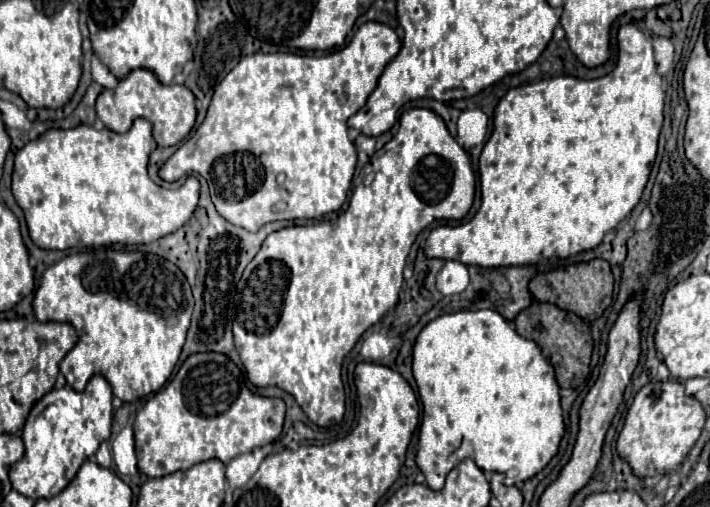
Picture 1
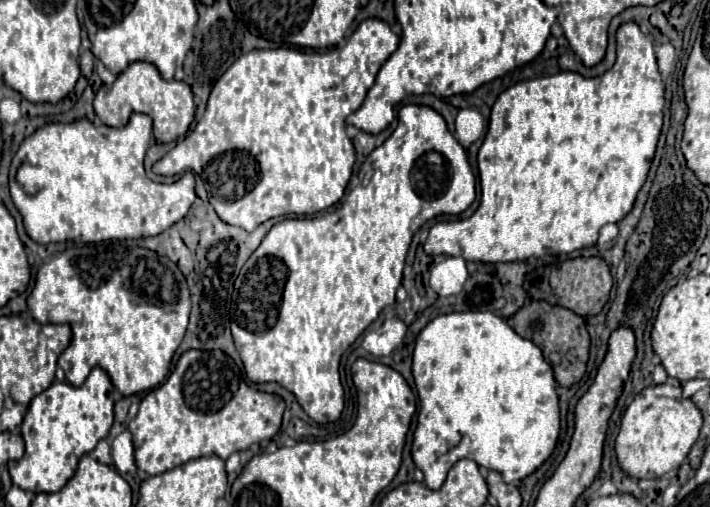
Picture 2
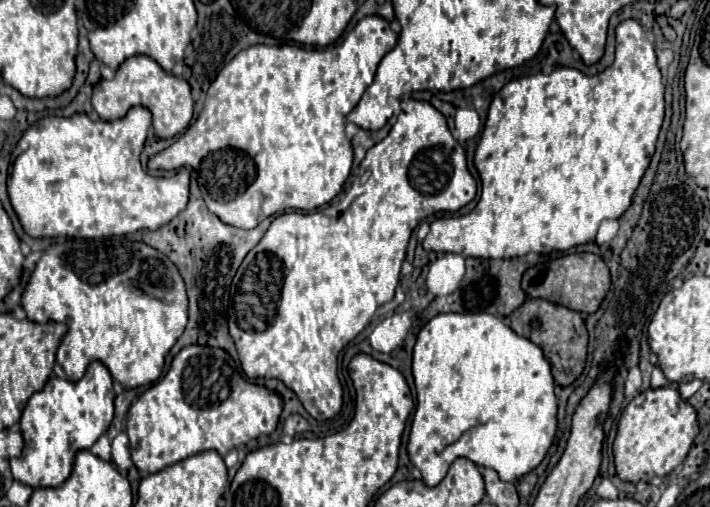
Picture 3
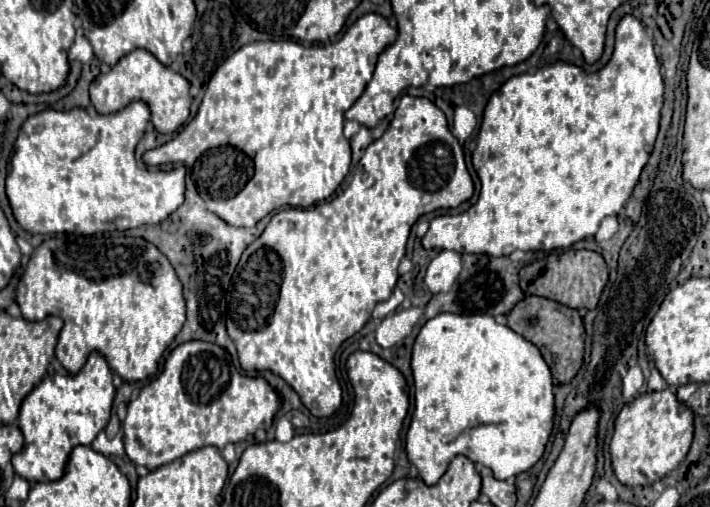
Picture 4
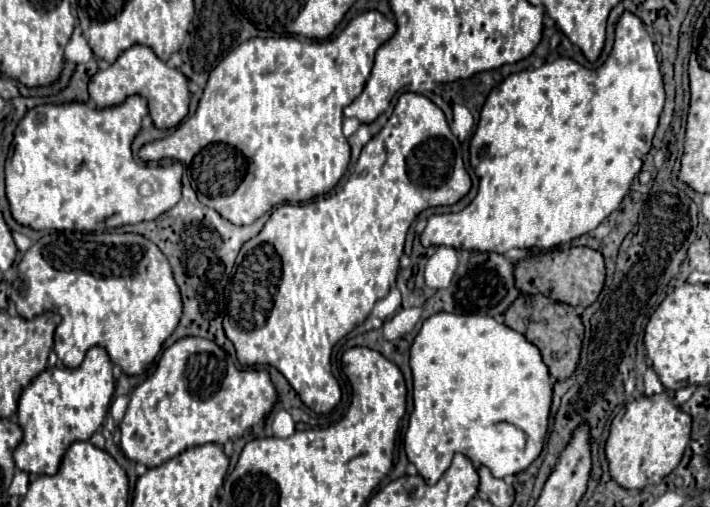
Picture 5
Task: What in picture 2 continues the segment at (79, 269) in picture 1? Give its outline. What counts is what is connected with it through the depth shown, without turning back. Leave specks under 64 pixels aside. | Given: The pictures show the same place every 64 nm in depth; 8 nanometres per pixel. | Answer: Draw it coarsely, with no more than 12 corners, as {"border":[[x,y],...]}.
{"border":[[80,244],[38,268],[36,322],[58,358],[124,394],[164,382],[190,314],[180,268]]}

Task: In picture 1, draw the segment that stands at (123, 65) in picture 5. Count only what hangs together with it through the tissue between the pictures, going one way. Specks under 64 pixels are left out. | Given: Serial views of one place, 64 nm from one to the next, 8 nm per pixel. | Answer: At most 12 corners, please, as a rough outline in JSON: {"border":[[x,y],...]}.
{"border":[[132,70],[96,100],[98,118],[126,132],[154,126],[158,146],[184,140],[196,120],[194,94]]}

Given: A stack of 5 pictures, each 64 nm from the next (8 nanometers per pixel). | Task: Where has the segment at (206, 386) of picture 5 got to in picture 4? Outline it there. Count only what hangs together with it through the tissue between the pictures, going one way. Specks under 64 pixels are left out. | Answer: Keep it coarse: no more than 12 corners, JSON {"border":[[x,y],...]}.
{"border":[[190,340],[130,400],[124,450],[156,470],[272,426],[278,394]]}

